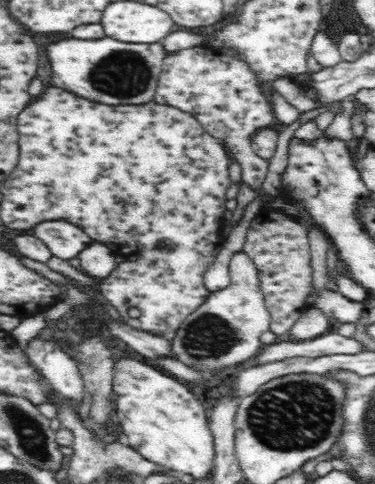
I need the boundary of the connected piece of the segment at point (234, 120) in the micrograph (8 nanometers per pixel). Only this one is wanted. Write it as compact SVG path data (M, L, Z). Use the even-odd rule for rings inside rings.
M193 47L185 49L181 53L165 56L163 59L161 73L159 75L157 89L153 101L161 105L171 106L185 113L191 114L206 130L209 135L218 138L227 146L227 151L231 153L233 162L241 165L241 179L247 185L257 190L261 187L261 181L265 179L267 173L268 161L258 157L251 147L251 135L257 129L269 127L273 123L273 111L267 97L257 84L257 78L253 76L253 71L249 65L217 53L209 47Z

